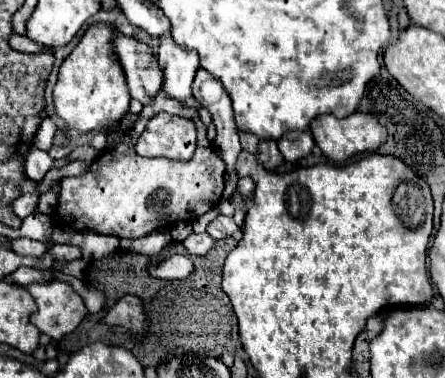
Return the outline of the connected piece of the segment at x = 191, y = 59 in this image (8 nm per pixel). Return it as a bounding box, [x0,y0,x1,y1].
[158,37,202,109]

